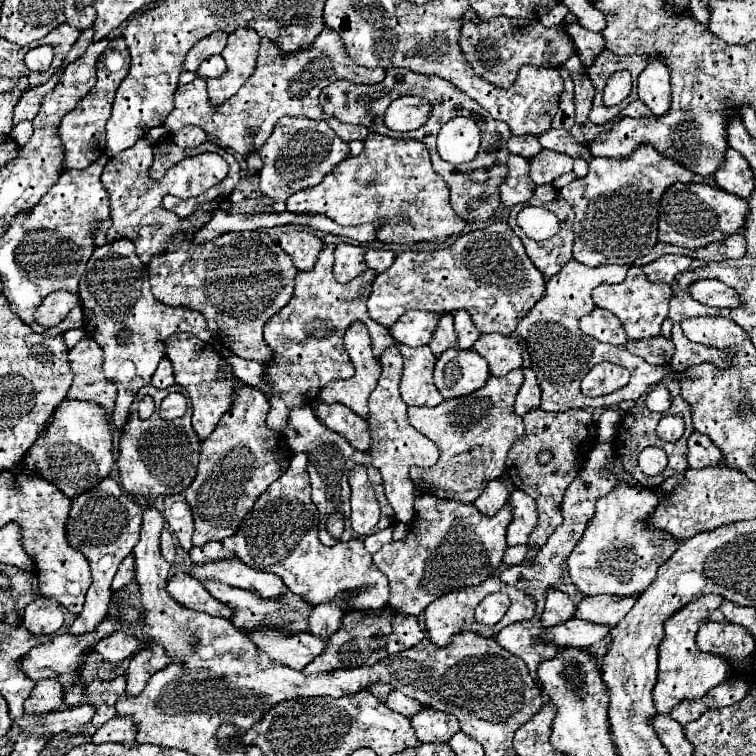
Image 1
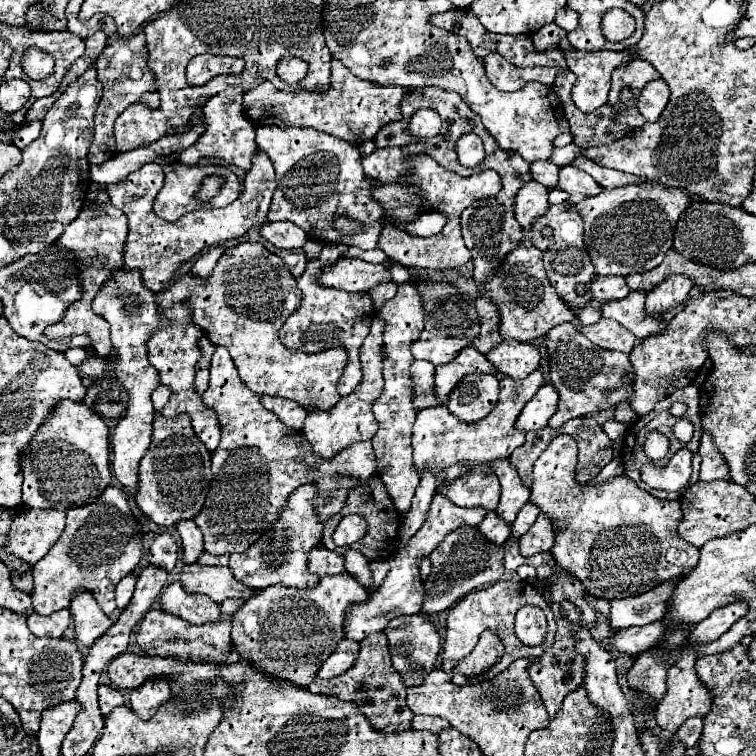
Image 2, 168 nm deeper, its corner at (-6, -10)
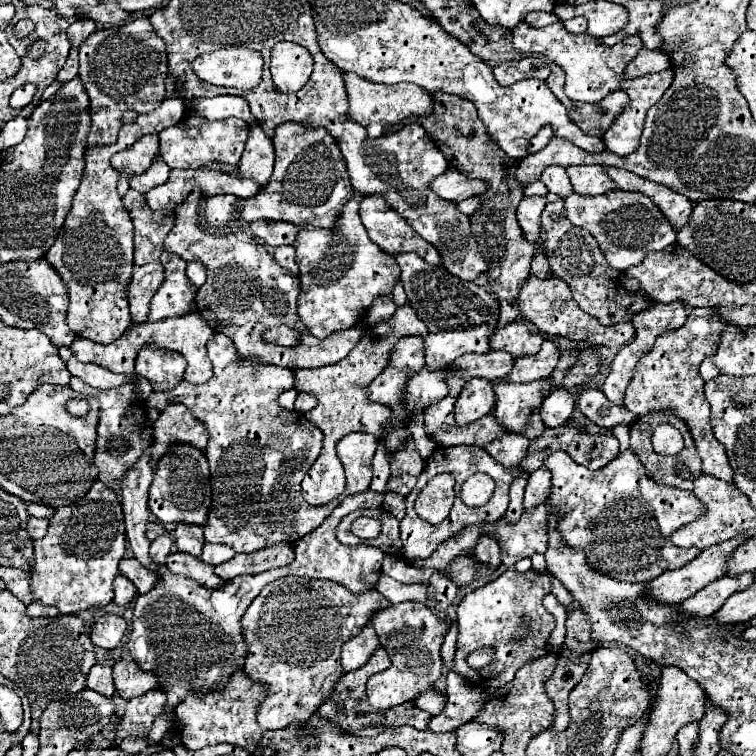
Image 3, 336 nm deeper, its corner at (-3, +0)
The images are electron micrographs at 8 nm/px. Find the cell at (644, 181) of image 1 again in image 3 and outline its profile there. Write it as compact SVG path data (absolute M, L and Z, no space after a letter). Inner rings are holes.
M613 190L593 198L571 194L565 198L563 216L569 218L575 226L589 230L597 238L607 262L617 270L627 270L635 264L641 264L647 252L663 250L665 246L675 242L675 230L669 226L661 210L653 204L653 200L647 200L637 192Z

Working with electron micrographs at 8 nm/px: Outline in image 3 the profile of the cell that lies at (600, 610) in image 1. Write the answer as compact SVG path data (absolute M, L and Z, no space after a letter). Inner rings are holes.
M743 532L743 534L737 534L731 540L725 540L725 542L715 544L715 546L709 546L695 560L685 564L683 568L669 570L669 572L661 574L659 578L651 580L649 582L649 600L659 600L661 604L679 604L679 602L687 600L689 596L693 596L697 590L701 590L707 584L715 582L717 578L723 578L727 574L727 556L731 556L735 552L735 548L741 546L745 542L745 538L751 538L753 534L755 532Z

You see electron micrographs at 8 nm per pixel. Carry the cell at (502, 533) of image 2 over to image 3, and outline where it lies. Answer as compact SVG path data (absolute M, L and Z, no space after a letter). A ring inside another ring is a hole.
M481 536L477 548L475 548L475 556L481 564L489 566L489 568L497 568L501 564L501 556L499 556L499 544L497 540L493 540L493 536Z

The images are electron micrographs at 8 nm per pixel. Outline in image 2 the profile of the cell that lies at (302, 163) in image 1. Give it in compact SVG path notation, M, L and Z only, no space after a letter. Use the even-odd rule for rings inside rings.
M260 126L256 128L256 142L258 148L264 150L268 154L268 158L274 164L276 170L276 190L274 190L274 198L268 210L268 220L270 222L280 222L280 220L288 220L294 222L296 226L300 226L306 234L310 234L310 240L322 242L322 244L330 244L336 240L342 240L348 246L356 246L362 250L368 248L376 248L378 238L380 238L380 230L382 230L382 216L384 216L384 208L376 202L374 194L372 194L372 182L364 176L362 172L362 156L360 150L336 136L328 136L326 132L316 132L312 128L278 128L278 126ZM334 214L348 214L352 218L358 218L366 224L366 228L362 232L356 232L354 236L346 236L340 234L336 230L330 228L330 220Z

